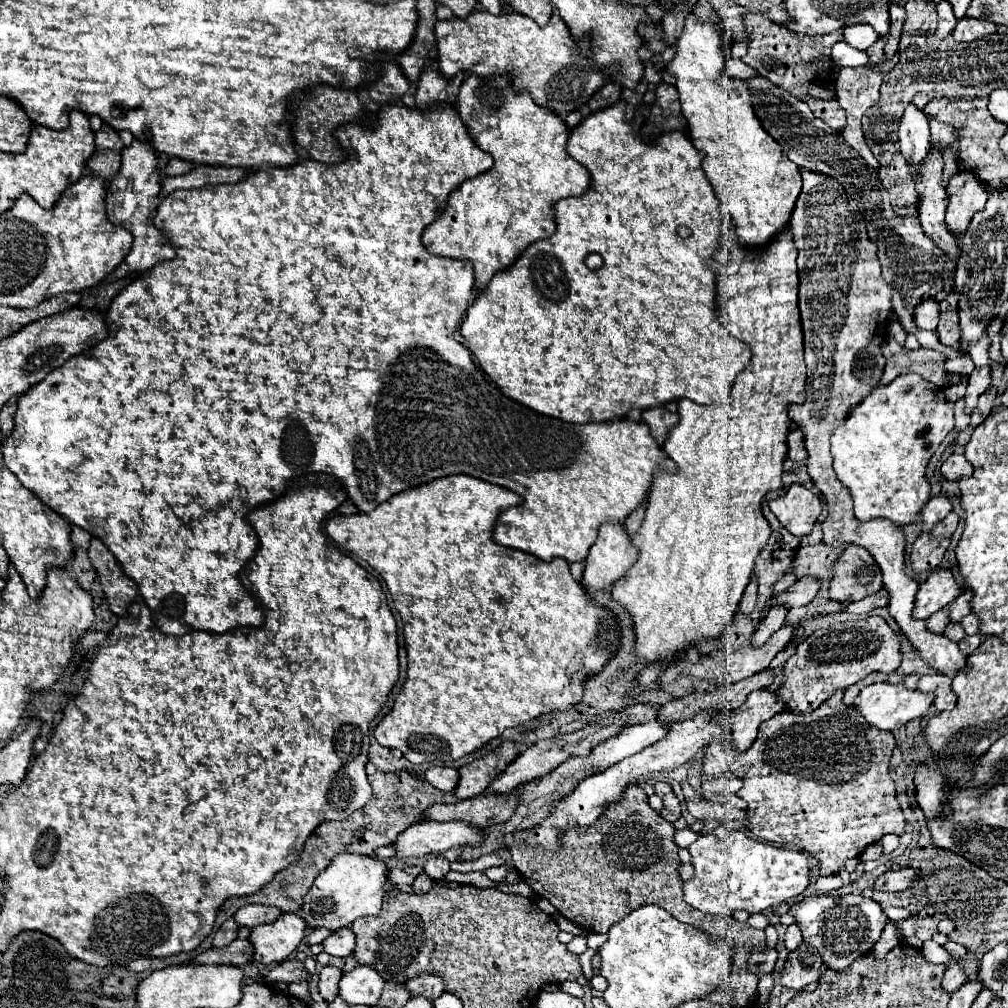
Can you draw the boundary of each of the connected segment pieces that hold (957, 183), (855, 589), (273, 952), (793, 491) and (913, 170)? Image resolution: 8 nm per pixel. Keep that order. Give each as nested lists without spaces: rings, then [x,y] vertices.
[[[970,171],[956,173],[950,179],[946,193],[948,193],[946,225],[948,225],[950,233],[960,235],[968,229],[968,223],[974,217],[974,213],[984,209],[988,193],[986,193],[984,185],[980,185],[978,179],[974,177],[974,173],[970,173]]]
[[[850,545],[834,563],[834,577],[830,581],[830,597],[840,603],[860,601],[882,589],[882,573],[874,557],[858,547]]]
[[[284,913],[270,925],[258,925],[250,933],[254,945],[254,961],[270,965],[282,963],[300,945],[304,937],[304,919],[296,913]]]
[[[792,485],[784,495],[768,501],[768,507],[796,537],[808,535],[822,513],[822,501],[804,485]]]
[[[908,105],[900,121],[898,135],[900,135],[900,147],[902,147],[900,151],[904,159],[910,163],[910,175],[914,177],[914,181],[918,181],[922,173],[920,165],[928,155],[928,139],[930,139],[928,117],[914,105]]]

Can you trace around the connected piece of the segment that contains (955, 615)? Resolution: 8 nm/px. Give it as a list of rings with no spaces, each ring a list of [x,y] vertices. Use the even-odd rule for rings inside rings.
[[[970,589],[968,591],[964,591],[958,599],[954,599],[948,607],[950,607],[950,619],[952,621],[962,621],[962,617],[966,617],[972,609],[970,609],[970,601],[972,601],[972,597],[974,597],[974,593],[970,593]]]

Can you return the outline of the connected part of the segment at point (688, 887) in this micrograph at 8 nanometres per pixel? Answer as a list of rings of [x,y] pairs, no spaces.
[[[720,825],[700,835],[690,847],[694,877],[684,883],[684,901],[710,915],[732,915],[738,909],[760,913],[776,907],[790,897],[800,895],[810,883],[808,855],[802,851],[780,849],[738,831],[732,825]]]

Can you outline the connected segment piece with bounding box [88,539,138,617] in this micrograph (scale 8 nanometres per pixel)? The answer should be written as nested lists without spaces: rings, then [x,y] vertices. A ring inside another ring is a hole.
[[[92,539],[90,549],[88,549],[88,557],[100,577],[110,611],[118,617],[124,617],[128,611],[128,605],[138,597],[136,583],[124,575],[116,557],[108,551],[108,547],[102,541]]]

